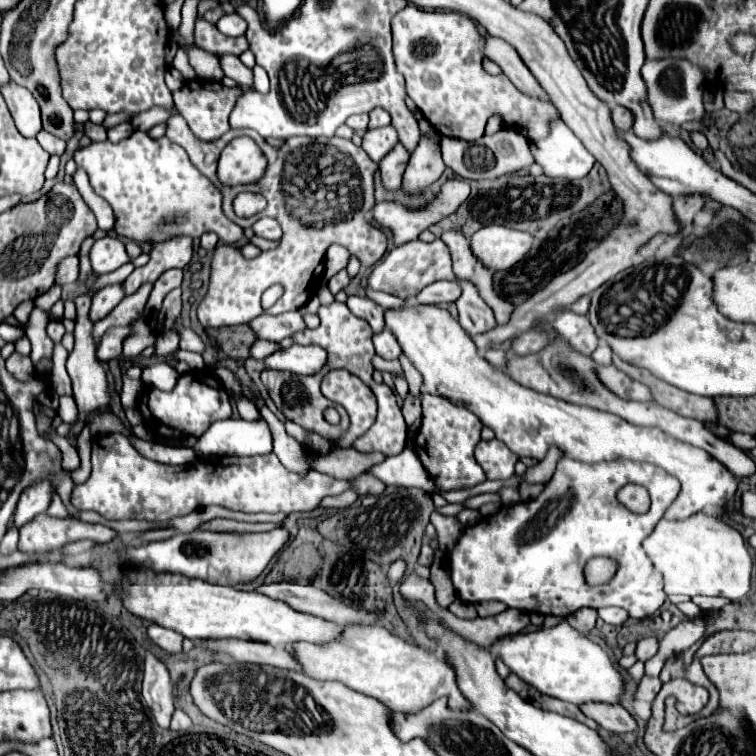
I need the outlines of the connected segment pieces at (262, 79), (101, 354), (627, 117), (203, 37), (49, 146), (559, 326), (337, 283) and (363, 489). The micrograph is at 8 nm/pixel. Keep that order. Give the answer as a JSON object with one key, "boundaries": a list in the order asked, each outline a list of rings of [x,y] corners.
{"boundaries":[[[[254,67],[252,69],[254,71],[254,83],[252,83],[252,89],[254,91],[258,91],[258,93],[266,93],[270,87],[268,87],[268,75],[266,75],[266,71],[262,69],[262,67]]],[[[112,327],[112,329],[108,329],[102,335],[100,343],[98,343],[98,359],[110,361],[110,359],[118,357],[120,351],[122,351],[122,341],[128,333],[130,333],[130,327]]],[[[612,107],[612,123],[618,131],[628,131],[632,127],[632,115],[624,107]]],[[[202,17],[196,19],[194,39],[198,47],[204,47],[208,53],[234,53],[240,55],[248,49],[246,37],[226,37],[214,25],[206,23]]],[[[44,129],[36,135],[36,139],[38,139],[38,143],[40,143],[50,155],[62,155],[64,149],[66,149],[66,143],[64,143],[64,141],[60,141],[56,135],[52,135],[52,133],[44,131]]],[[[564,311],[550,325],[558,335],[562,335],[582,355],[592,355],[592,351],[598,347],[598,337],[592,331],[592,325],[588,323],[586,315]]],[[[342,269],[340,273],[336,273],[336,275],[328,281],[328,287],[330,287],[332,295],[336,295],[336,293],[338,293],[340,289],[344,289],[348,283],[350,283],[350,275],[348,275],[346,269]]],[[[360,475],[360,479],[356,477],[352,489],[358,491],[358,495],[380,495],[384,491],[384,483],[376,481],[372,475]]]]}

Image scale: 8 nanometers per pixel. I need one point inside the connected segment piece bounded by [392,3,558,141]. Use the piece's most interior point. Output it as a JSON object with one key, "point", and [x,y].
{"point":[440,55]}

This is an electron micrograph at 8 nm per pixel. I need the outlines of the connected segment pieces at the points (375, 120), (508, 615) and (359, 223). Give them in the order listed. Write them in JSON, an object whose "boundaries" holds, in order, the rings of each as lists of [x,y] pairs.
{"boundaries":[[[[384,109],[370,111],[370,123],[368,123],[368,129],[372,129],[372,127],[386,127],[386,125],[390,125],[390,115],[388,115]]],[[[506,609],[504,613],[498,613],[494,617],[476,617],[472,621],[458,619],[450,611],[444,615],[444,621],[450,629],[454,629],[458,635],[470,639],[476,645],[488,647],[496,639],[502,639],[506,635],[516,635],[530,625],[530,615],[516,611],[516,609]]],[[[174,115],[166,121],[166,137],[172,143],[178,143],[180,147],[184,147],[184,151],[188,153],[190,161],[200,169],[202,175],[206,175],[212,183],[216,183],[216,187],[220,187],[222,195],[224,195],[224,213],[228,219],[232,219],[236,225],[240,227],[252,227],[252,223],[256,223],[256,219],[260,219],[258,215],[248,217],[248,219],[240,219],[234,209],[232,209],[232,201],[238,193],[242,191],[252,191],[252,193],[260,193],[268,199],[268,207],[262,211],[262,215],[272,215],[274,219],[278,219],[282,223],[284,235],[282,235],[282,243],[280,247],[272,249],[272,251],[264,251],[254,259],[246,259],[242,257],[242,253],[236,247],[216,247],[214,257],[212,257],[212,275],[210,275],[210,283],[208,291],[204,299],[197,308],[197,317],[204,327],[222,327],[222,325],[240,325],[240,323],[248,323],[250,319],[258,317],[260,313],[264,313],[262,309],[262,293],[272,287],[272,285],[282,285],[284,293],[282,297],[268,309],[270,315],[280,315],[286,311],[296,311],[300,309],[304,303],[308,303],[318,289],[318,281],[320,281],[320,273],[322,273],[322,263],[324,263],[324,255],[326,249],[332,243],[340,243],[344,245],[352,255],[356,255],[360,259],[360,263],[364,267],[374,265],[386,251],[386,235],[382,229],[372,227],[364,217],[366,213],[374,207],[374,171],[378,169],[378,165],[368,159],[368,155],[362,151],[362,147],[356,147],[350,139],[340,139],[340,137],[332,137],[332,139],[312,139],[312,137],[290,137],[288,143],[284,143],[280,149],[272,149],[262,141],[262,151],[264,157],[268,159],[268,167],[262,179],[258,179],[252,185],[224,185],[218,179],[216,173],[216,165],[218,165],[218,157],[222,153],[222,149],[240,135],[248,135],[256,141],[256,131],[252,129],[230,129],[226,135],[222,135],[216,141],[204,143],[200,139],[196,139],[192,135],[192,131],[188,129],[186,121],[180,115]]]]}

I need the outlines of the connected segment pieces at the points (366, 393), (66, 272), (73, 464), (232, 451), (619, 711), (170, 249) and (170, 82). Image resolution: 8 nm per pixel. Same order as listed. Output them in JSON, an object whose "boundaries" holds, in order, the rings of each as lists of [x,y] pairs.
{"boundaries":[[[[330,371],[330,373],[324,377],[324,381],[322,381],[322,393],[324,393],[330,401],[340,403],[340,405],[348,411],[350,421],[352,421],[352,425],[350,425],[350,429],[348,429],[348,435],[344,435],[344,437],[338,439],[336,443],[332,443],[332,447],[350,447],[352,441],[354,441],[356,437],[360,437],[364,431],[368,431],[370,425],[374,423],[374,419],[376,419],[376,397],[374,397],[373,392],[370,391],[356,375],[348,373],[348,371]]],[[[68,257],[62,261],[62,265],[58,267],[58,285],[66,285],[66,283],[74,283],[78,279],[80,267],[78,267],[78,257]]],[[[52,433],[52,437],[50,437],[58,447],[60,447],[60,451],[62,451],[62,467],[64,469],[68,469],[68,471],[74,471],[78,465],[80,465],[80,459],[78,459],[78,451],[66,441],[66,437],[58,437],[56,433]]],[[[216,421],[198,439],[194,451],[200,457],[266,455],[272,451],[272,435],[266,421]]],[[[586,703],[582,705],[584,715],[594,719],[602,729],[610,733],[632,733],[638,729],[636,719],[620,705],[608,703]]],[[[186,236],[174,237],[170,241],[154,245],[150,251],[150,260],[144,267],[136,267],[132,275],[124,281],[126,293],[138,291],[138,287],[146,281],[156,281],[164,271],[172,268],[183,269],[192,257],[192,241]]],[[[168,67],[168,71],[166,71],[166,85],[168,85],[168,89],[170,91],[180,89],[182,83],[184,83],[184,77],[174,67]]]]}

